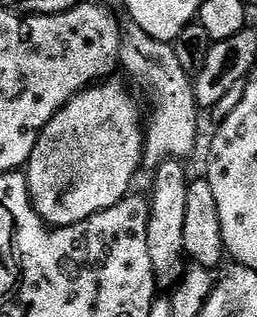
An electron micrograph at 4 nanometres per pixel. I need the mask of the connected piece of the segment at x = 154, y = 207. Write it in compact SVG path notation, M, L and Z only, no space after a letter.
M168 160L162 162L152 171L153 194L148 195L149 219L147 220L147 250L151 252L151 264L162 287L172 287L180 282L185 272L186 263L181 262L185 254L183 244L183 220L187 216L187 188L190 175L185 175L185 170L180 161Z

